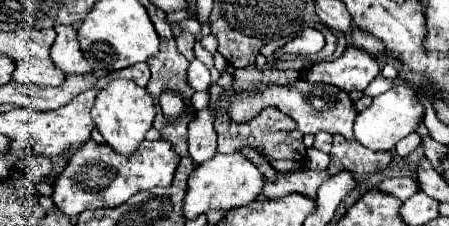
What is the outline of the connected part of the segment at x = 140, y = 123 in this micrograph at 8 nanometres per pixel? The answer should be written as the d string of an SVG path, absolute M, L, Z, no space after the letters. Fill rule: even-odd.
M114 80L112 84L108 84L108 88L98 90L98 96L92 106L92 120L100 134L104 136L106 144L124 156L130 156L138 148L146 132L152 128L154 116L156 106L152 102L152 96L148 94L146 88L140 88L130 80Z

